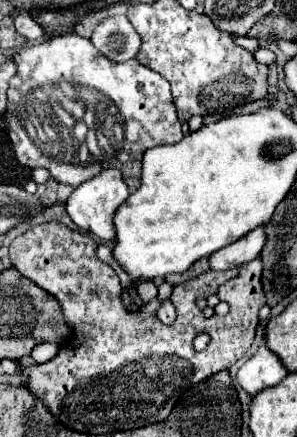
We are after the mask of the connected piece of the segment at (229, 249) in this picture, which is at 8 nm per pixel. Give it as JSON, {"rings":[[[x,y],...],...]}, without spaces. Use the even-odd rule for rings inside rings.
{"rings":[[[256,228],[252,232],[248,232],[244,238],[240,238],[240,242],[234,242],[232,246],[224,246],[224,250],[216,250],[216,254],[212,254],[208,258],[210,268],[212,270],[228,270],[234,266],[240,266],[244,262],[250,262],[254,258],[258,258],[262,246],[264,246],[264,230]]]}

